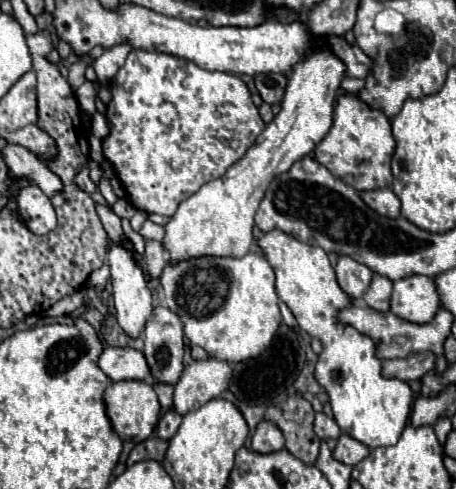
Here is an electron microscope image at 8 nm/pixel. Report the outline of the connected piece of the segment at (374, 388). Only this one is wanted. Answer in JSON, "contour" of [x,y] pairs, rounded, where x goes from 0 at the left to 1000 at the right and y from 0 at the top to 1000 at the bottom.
{"contour":[[[614,470],[575,479],[566,499],[601,548],[610,609],[640,634],[658,675],[706,699],[689,769],[724,810],[737,867],[807,916],[864,912],[904,838],[904,793],[873,773],[842,773],[838,736],[825,728],[829,699],[741,654],[741,638],[776,626],[776,613],[741,585],[715,515]]]}

